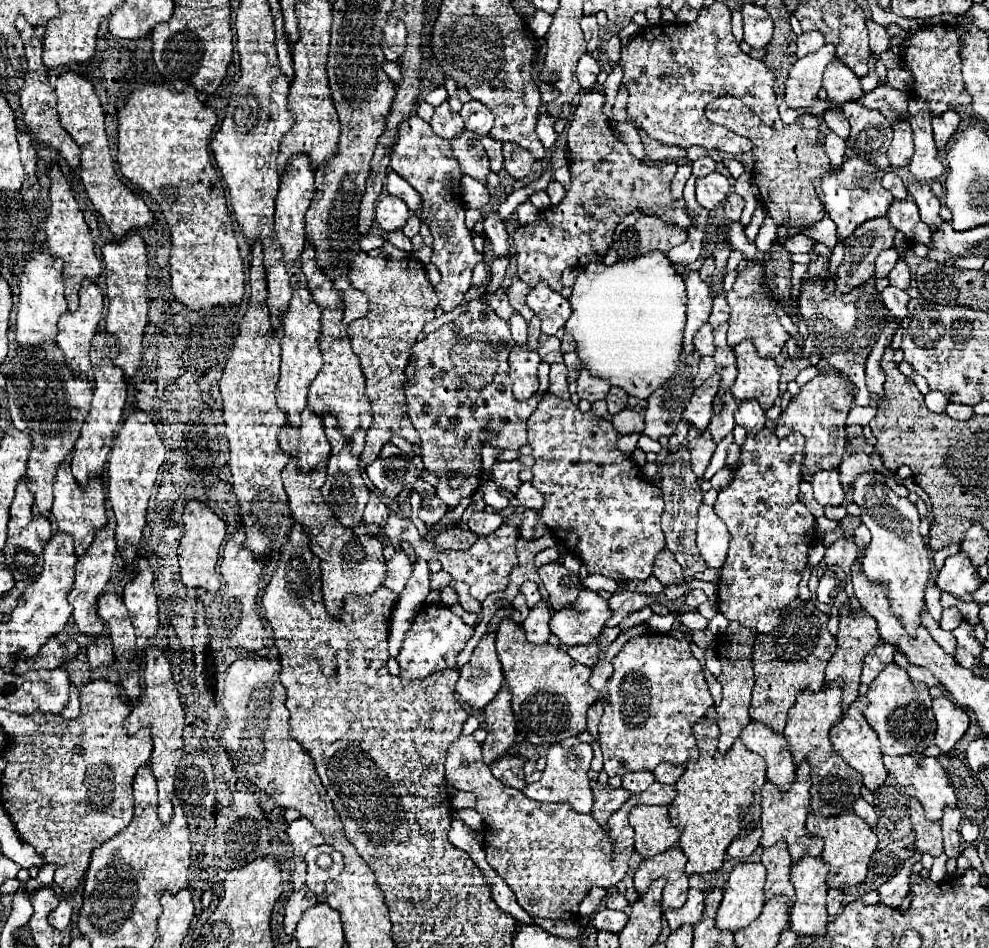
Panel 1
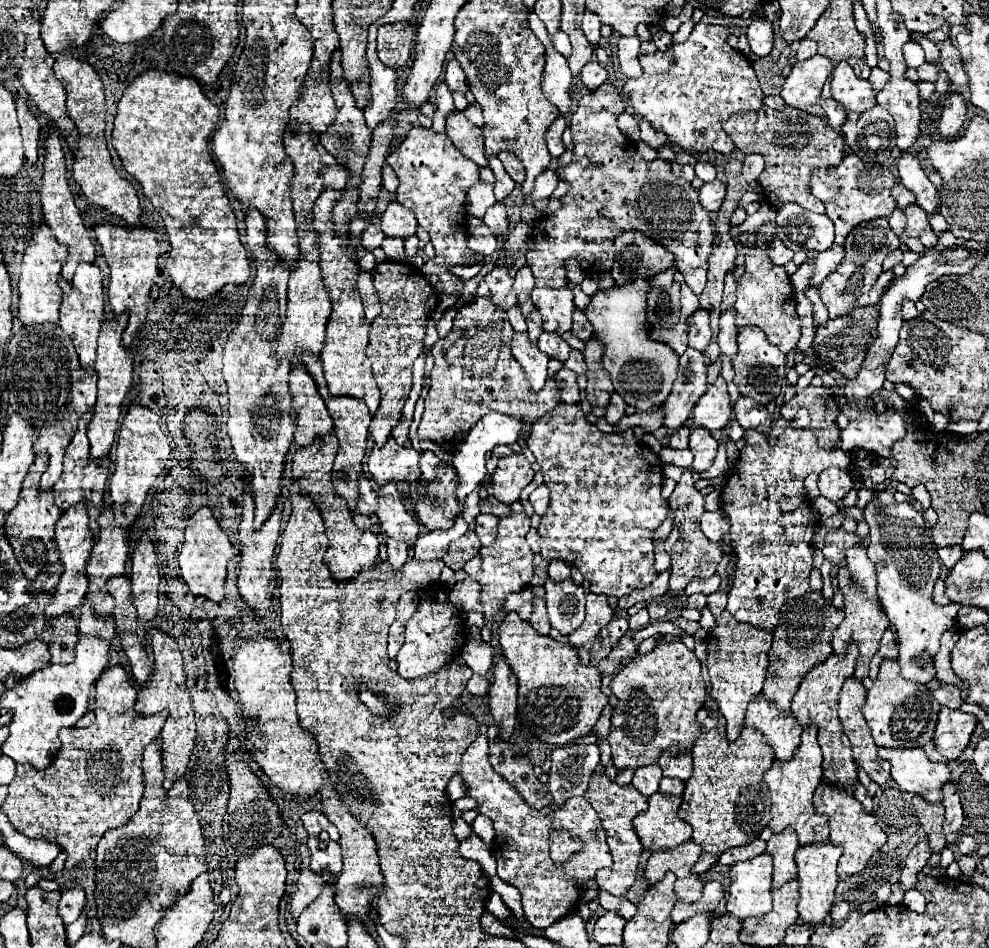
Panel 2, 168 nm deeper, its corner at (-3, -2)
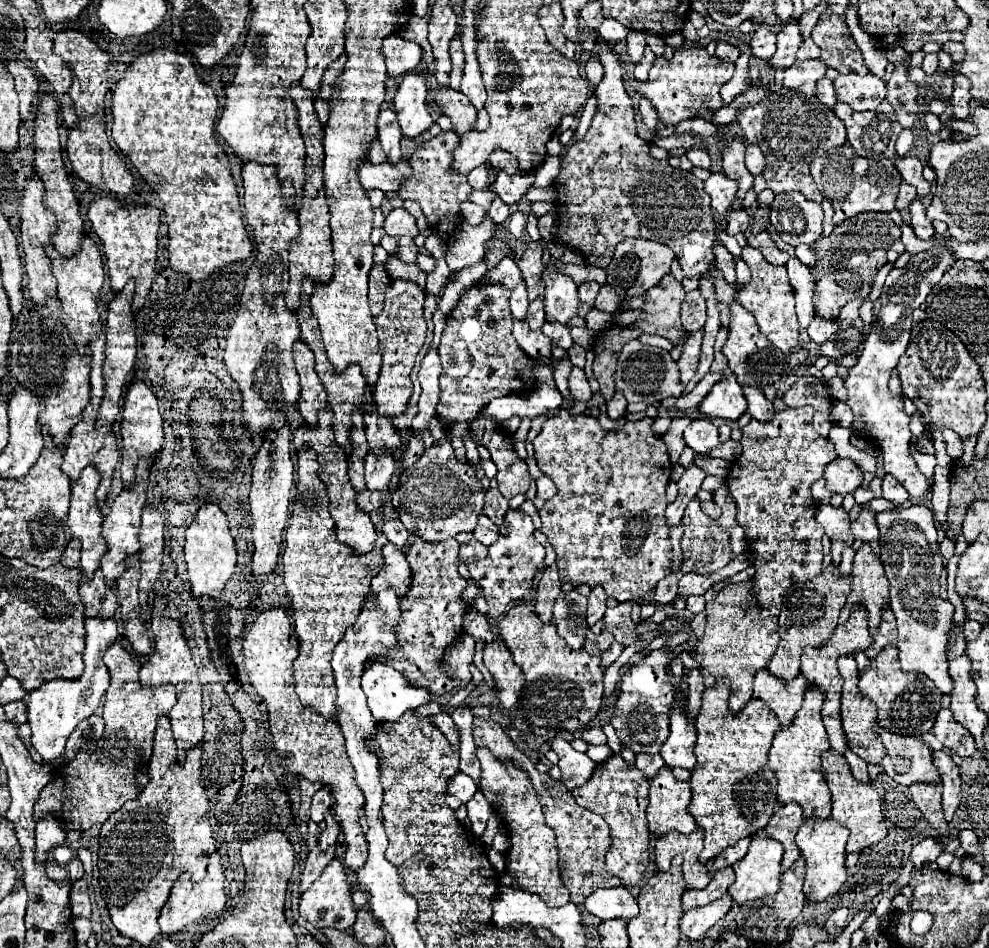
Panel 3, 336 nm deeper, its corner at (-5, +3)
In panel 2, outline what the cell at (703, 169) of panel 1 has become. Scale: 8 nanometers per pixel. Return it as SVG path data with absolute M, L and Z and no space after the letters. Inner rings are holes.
M698 161L698 163L694 165L694 171L696 171L696 175L698 175L702 181L714 181L714 179L716 179L716 169L714 169L714 165L708 163L708 161Z

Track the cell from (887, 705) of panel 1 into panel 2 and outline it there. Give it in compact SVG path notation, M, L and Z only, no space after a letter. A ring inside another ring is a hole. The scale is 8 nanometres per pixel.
M884 659L880 663L878 677L866 691L866 703L862 705L862 715L878 747L924 747L932 741L938 713L940 705L932 697L932 691L926 685L902 679L896 659Z

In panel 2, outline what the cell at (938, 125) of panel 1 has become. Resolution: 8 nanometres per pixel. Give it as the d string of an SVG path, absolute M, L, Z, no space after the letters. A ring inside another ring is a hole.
M948 93L942 105L938 131L944 137L954 137L966 119L966 99L960 93Z

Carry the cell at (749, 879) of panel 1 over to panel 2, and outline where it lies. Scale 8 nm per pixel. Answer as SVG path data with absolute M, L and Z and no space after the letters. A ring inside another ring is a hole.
M762 853L750 861L736 863L728 871L730 891L726 909L738 919L764 915L772 907L772 857Z

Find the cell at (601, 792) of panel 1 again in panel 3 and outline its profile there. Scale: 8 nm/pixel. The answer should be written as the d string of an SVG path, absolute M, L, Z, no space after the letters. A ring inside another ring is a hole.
M614 754L606 762L596 766L592 778L584 786L572 790L574 800L582 808L602 816L606 820L606 824L610 826L612 844L606 854L606 870L612 872L616 878L620 878L622 886L626 886L626 888L636 886L636 882L642 878L642 874L648 866L648 840L650 840L648 822L646 822L648 786L650 784L640 774L640 770L628 768L628 764L622 760L622 756Z

